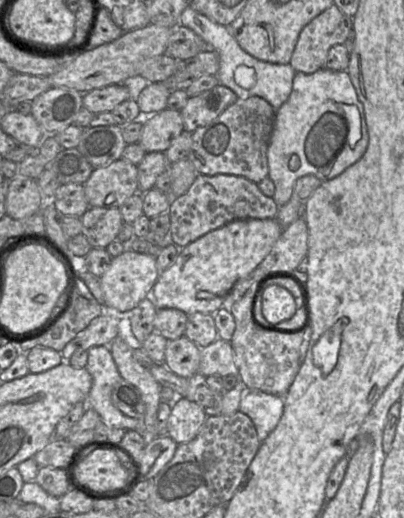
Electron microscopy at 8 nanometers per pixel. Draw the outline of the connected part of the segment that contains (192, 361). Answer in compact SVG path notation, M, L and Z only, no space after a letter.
M182 336L176 340L168 340L165 349L164 365L176 375L193 378L198 374L201 348Z

